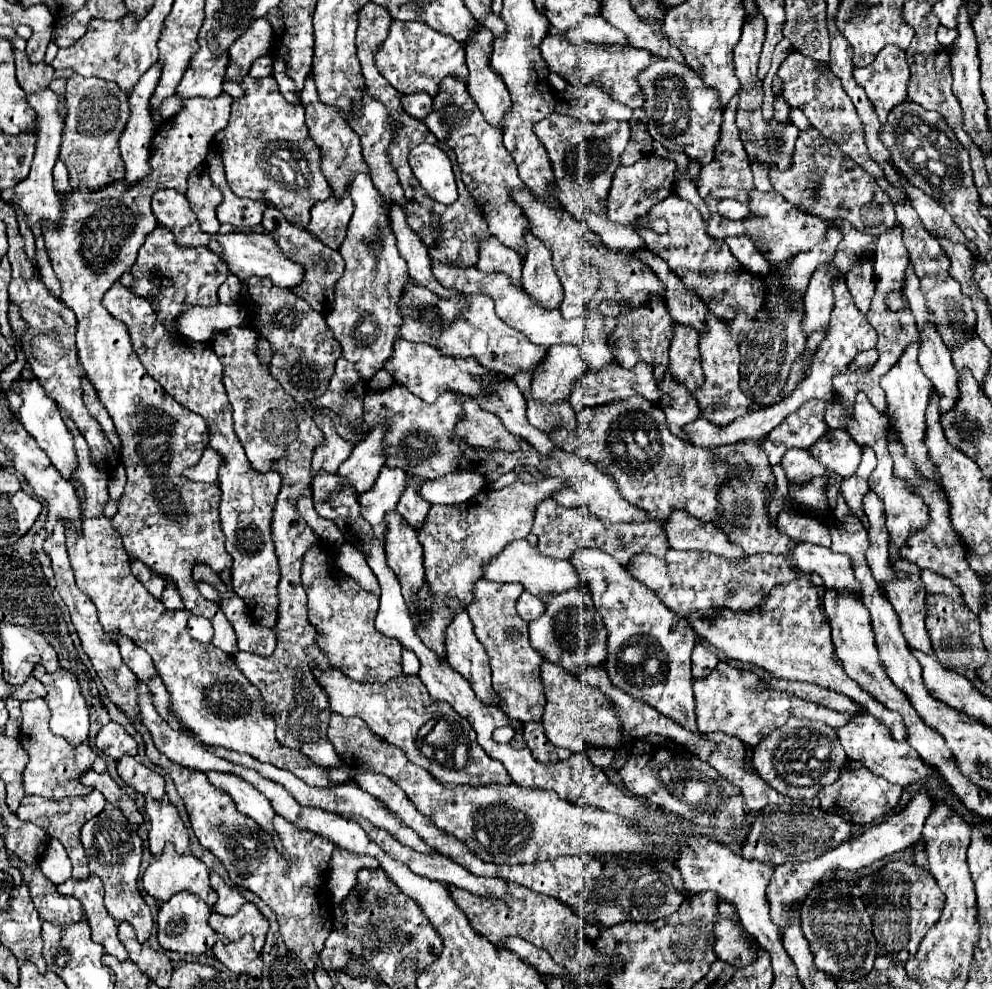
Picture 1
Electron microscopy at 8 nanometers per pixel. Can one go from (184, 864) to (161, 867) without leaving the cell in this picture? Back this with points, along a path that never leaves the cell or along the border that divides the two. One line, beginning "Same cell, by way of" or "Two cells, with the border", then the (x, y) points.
Same cell, by way of (164, 867)

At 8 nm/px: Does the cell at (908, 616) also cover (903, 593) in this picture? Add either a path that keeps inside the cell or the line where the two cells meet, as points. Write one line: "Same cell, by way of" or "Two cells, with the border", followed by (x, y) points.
Same cell, by way of (904, 606)

